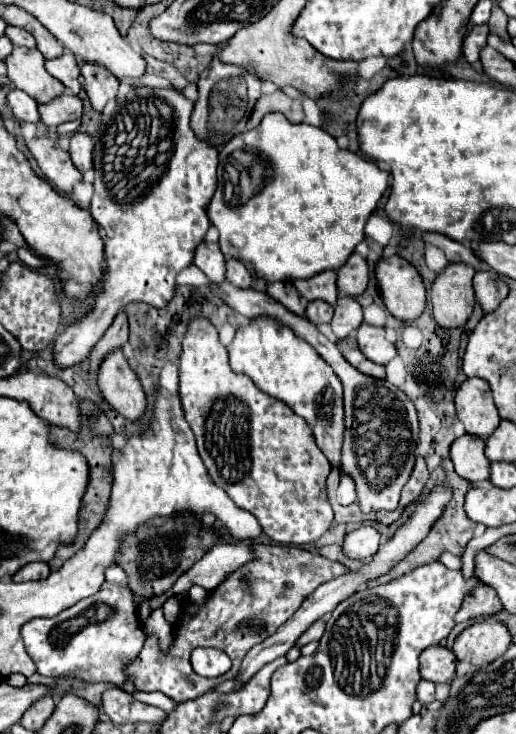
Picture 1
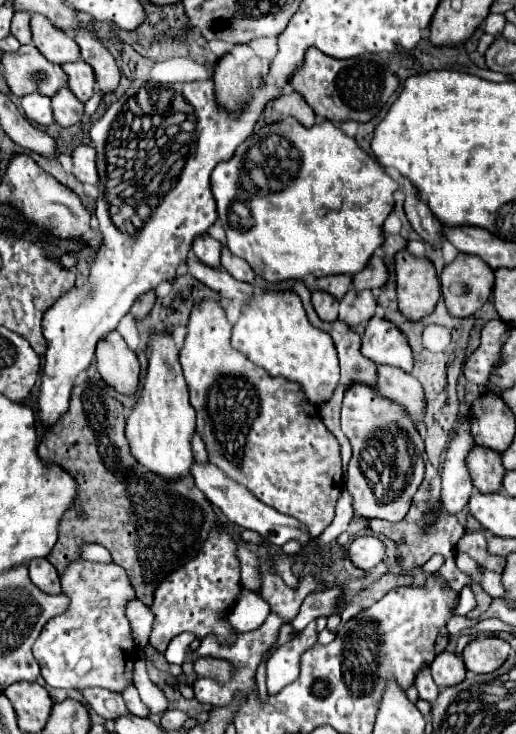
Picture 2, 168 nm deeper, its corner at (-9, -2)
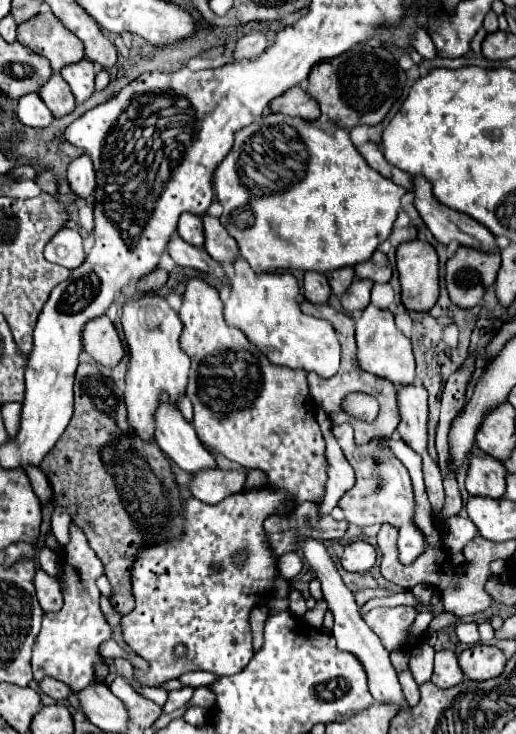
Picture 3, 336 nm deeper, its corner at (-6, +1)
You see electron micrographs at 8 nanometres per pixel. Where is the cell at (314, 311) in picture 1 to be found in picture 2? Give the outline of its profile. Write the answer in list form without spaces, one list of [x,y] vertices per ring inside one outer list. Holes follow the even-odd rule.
[[[324,291],[312,293],[312,305],[322,321],[336,321],[338,319],[338,299]]]

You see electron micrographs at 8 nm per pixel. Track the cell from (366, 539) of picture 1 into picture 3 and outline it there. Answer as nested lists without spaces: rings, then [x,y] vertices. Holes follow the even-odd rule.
[[[363,540],[351,542],[341,554],[341,566],[347,572],[367,572],[375,564],[375,548]]]

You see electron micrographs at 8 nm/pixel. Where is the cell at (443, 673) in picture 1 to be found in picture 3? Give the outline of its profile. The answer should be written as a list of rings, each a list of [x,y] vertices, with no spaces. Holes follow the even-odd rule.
[[[439,650],[435,652],[435,670],[431,676],[431,682],[439,688],[451,688],[463,682],[463,672],[457,662],[457,654],[451,650]]]

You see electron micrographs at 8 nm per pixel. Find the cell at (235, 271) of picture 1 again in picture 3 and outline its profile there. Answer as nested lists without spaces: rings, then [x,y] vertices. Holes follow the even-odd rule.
[[[203,214],[205,226],[205,250],[217,262],[233,262],[239,256],[237,242],[229,236],[229,232],[221,226],[219,218]]]

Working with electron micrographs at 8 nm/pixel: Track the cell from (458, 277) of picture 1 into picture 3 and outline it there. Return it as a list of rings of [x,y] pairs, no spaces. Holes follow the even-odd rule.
[[[461,246],[445,266],[445,284],[451,302],[461,308],[477,306],[485,290],[495,282],[499,264],[499,250],[481,252],[477,248]]]

